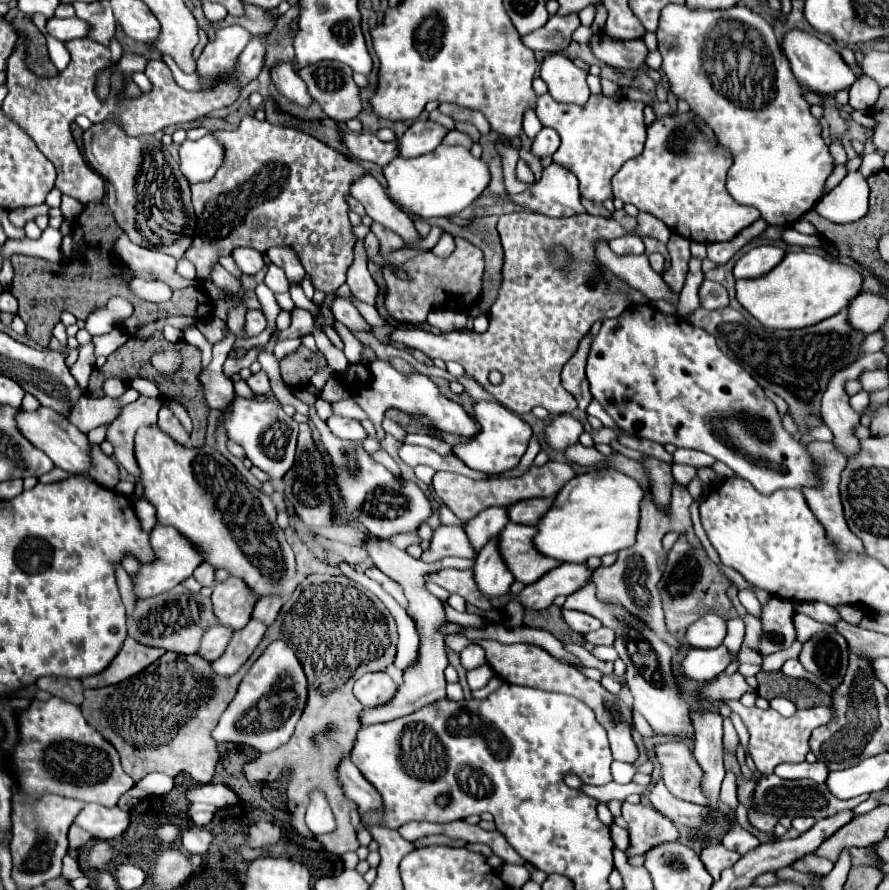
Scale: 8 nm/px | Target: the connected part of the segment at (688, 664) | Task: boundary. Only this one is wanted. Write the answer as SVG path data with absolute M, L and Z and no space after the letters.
M723 644L709 650L691 648L681 664L681 670L689 680L713 680L735 660L737 656L733 656Z

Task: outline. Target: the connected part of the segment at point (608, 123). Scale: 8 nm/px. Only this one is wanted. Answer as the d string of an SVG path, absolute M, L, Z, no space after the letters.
M543 94L543 96L537 98L537 108L535 110L537 110L537 116L539 116L541 124L547 126L547 128L553 128L561 138L561 146L553 154L553 162L565 166L567 170L571 170L577 176L583 198L587 198L591 202L605 202L605 200L613 198L613 194L611 194L613 174L627 160L641 154L645 138L647 138L647 128L645 128L645 122L643 122L643 108L645 108L643 102L635 102L635 100L627 100L627 98L613 100L613 98L607 98L603 94L591 94L589 100L583 106L559 104L549 94Z

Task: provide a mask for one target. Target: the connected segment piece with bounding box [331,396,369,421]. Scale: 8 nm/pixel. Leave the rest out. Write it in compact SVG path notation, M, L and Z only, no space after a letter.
M352 396L348 399L331 403L331 407L334 415L345 416L359 421L369 418L367 414L357 405Z

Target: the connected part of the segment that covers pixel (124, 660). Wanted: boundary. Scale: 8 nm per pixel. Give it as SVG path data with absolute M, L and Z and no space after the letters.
M127 638L123 648L119 650L119 654L107 666L107 670L103 670L97 676L85 678L83 686L85 688L103 688L103 686L117 684L117 682L121 682L125 678L131 678L133 674L141 672L149 664L153 664L157 658L161 658L161 654L165 654L165 650L145 646L145 644L141 644L133 638Z

